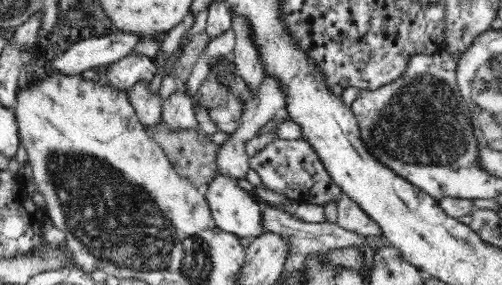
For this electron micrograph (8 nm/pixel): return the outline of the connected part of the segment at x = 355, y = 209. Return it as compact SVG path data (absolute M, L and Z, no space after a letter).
M342 194L337 202L337 224L349 232L356 232L365 238L382 236L380 226L364 213L352 198Z

